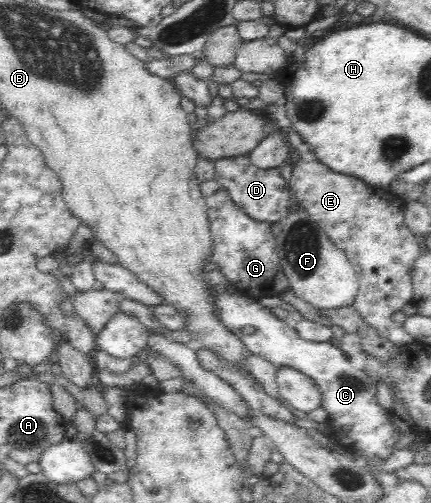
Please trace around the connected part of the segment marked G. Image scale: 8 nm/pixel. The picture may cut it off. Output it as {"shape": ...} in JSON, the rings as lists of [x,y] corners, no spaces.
{"shape":[[[219,189],[206,199],[206,209],[214,243],[210,267],[219,269],[237,290],[251,299],[280,296],[289,290],[289,282],[280,268],[276,237],[272,236],[271,224],[251,219],[236,206],[225,189]]]}

